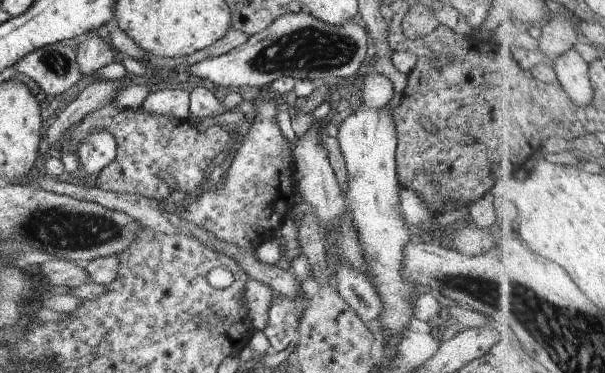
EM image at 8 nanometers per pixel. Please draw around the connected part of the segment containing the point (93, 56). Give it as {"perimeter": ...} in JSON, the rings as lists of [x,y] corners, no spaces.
{"perimeter":[[[95,31],[88,32],[84,41],[79,42],[76,61],[78,73],[81,77],[93,75],[93,73],[113,62],[113,51],[98,37]]]}

